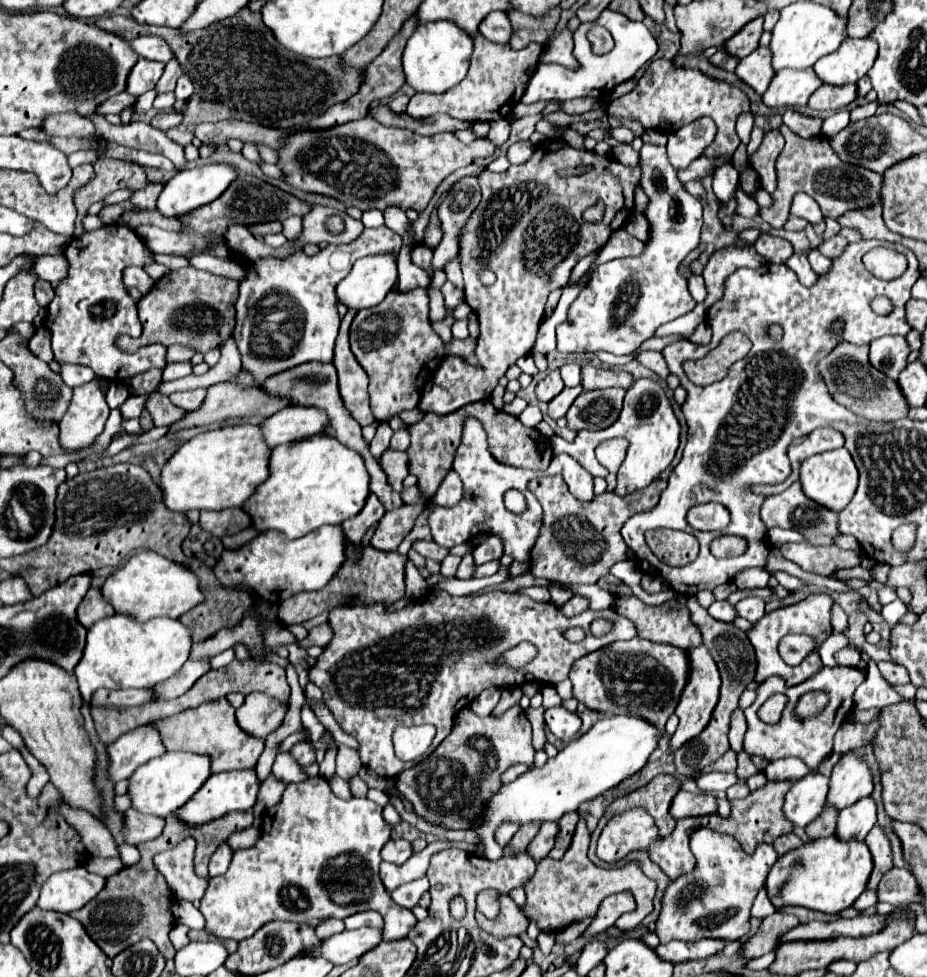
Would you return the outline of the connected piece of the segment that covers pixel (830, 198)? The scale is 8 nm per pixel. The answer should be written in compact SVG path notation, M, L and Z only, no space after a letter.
M785 124L779 128L787 140L787 146L777 158L777 176L779 184L773 192L773 206L761 208L761 218L773 228L783 228L785 214L789 214L791 200L797 192L807 192L819 206L825 218L839 218L849 210L863 210L871 206L881 206L881 186L883 176L867 168L859 168L847 162L841 162L835 150L829 146L829 138L819 134L815 138L801 138L791 132Z

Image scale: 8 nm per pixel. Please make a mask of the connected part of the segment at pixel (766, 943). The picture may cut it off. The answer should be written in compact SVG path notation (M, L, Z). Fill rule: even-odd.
M775 912L763 918L757 932L747 942L741 944L741 958L751 960L751 958L757 958L775 950L779 938L783 938L795 926L799 926L799 920L783 912Z

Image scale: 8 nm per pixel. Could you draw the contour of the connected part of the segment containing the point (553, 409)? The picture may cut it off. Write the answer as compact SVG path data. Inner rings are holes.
M565 388L561 394L557 394L555 400L551 400L547 404L547 414L553 418L553 420L559 420L567 414L569 406L575 402L575 398L581 394L583 388Z

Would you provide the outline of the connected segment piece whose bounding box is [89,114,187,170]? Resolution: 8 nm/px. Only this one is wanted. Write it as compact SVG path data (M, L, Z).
M91 114L91 122L95 124L95 134L103 136L109 142L117 142L121 146L129 146L135 150L147 150L147 152L157 152L167 156L177 170L187 168L187 158L183 146L177 142L171 142L165 132L155 130L151 124L145 122L129 122L125 126L113 126L105 120L105 116Z

